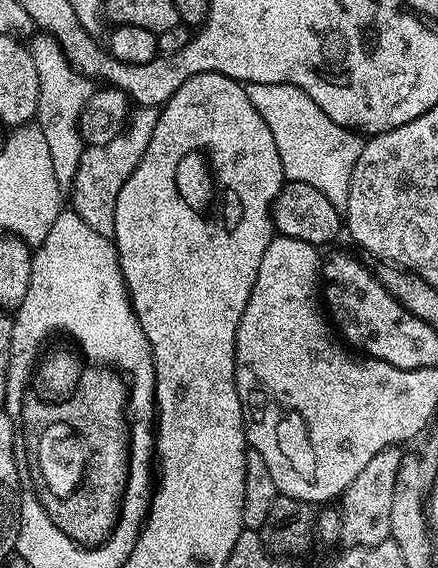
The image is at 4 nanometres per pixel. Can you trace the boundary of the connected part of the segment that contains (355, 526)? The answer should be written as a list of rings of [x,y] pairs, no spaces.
[[[401,446],[380,449],[360,474],[352,480],[352,485],[341,495],[342,503],[342,539],[346,547],[371,547],[380,545],[390,538],[392,525],[392,489],[396,485],[396,473],[404,458]]]

